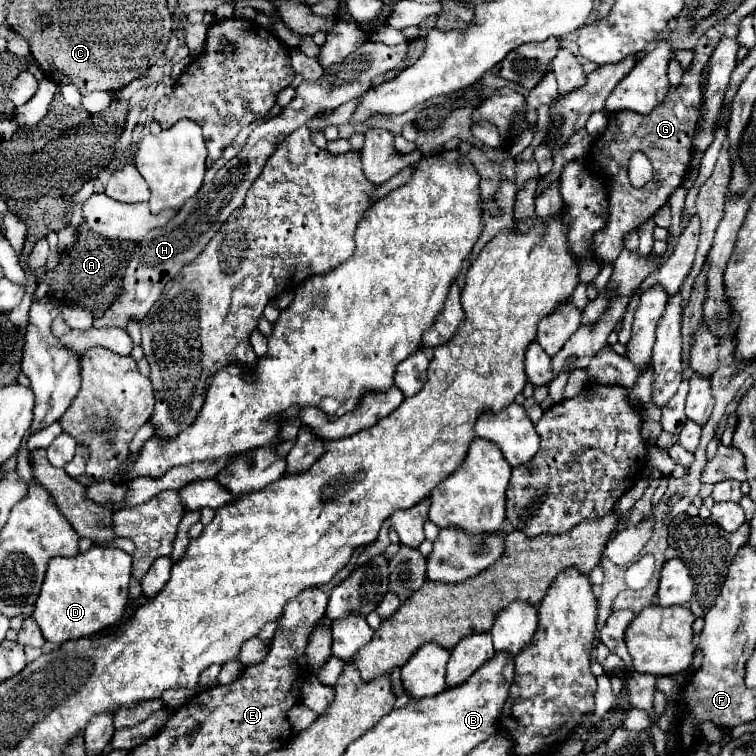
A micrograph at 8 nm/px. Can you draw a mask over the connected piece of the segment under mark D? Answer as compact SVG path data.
M92 547L76 557L54 557L48 565L42 591L32 613L44 639L50 643L66 643L118 623L128 603L132 557L116 547Z

